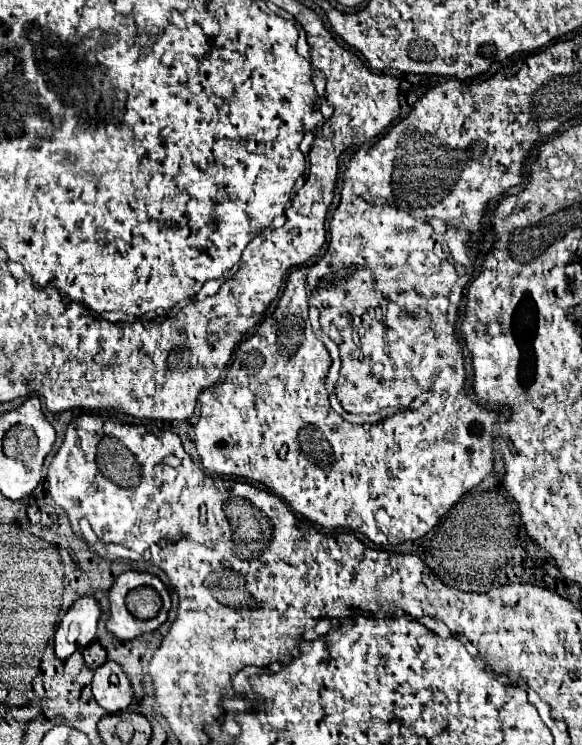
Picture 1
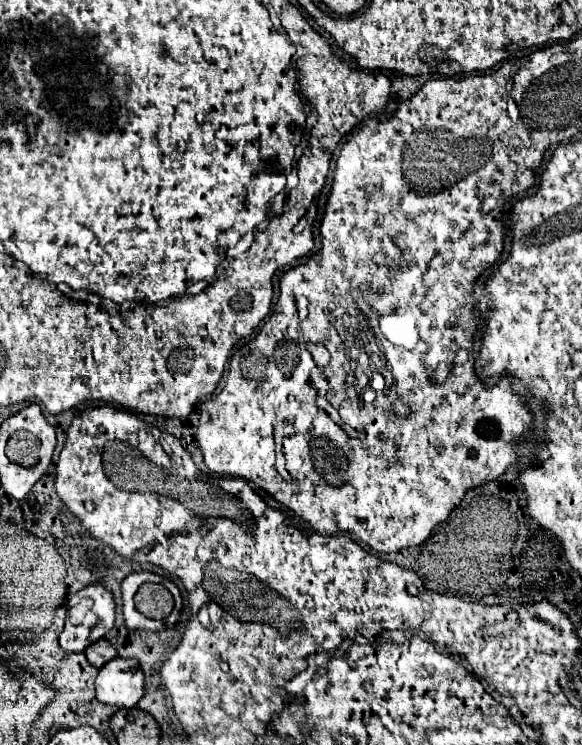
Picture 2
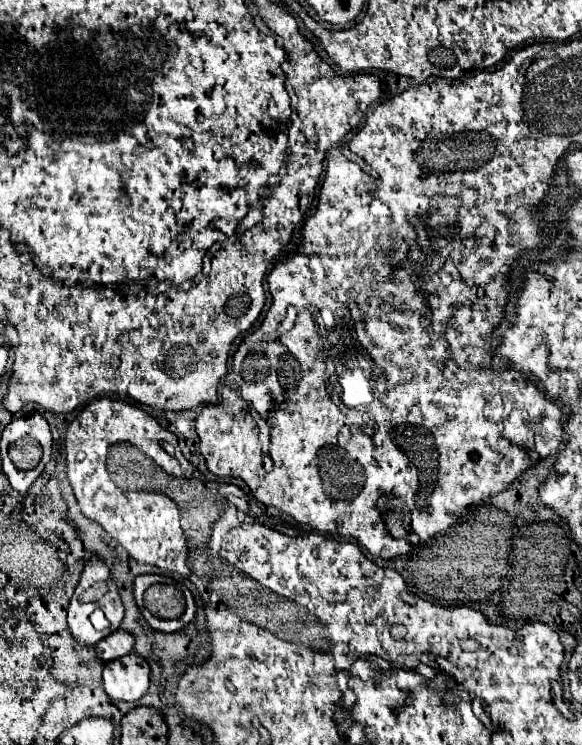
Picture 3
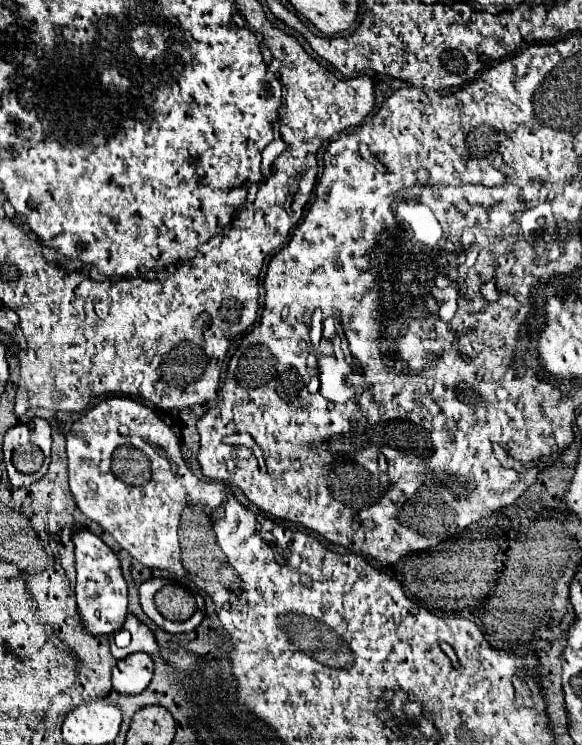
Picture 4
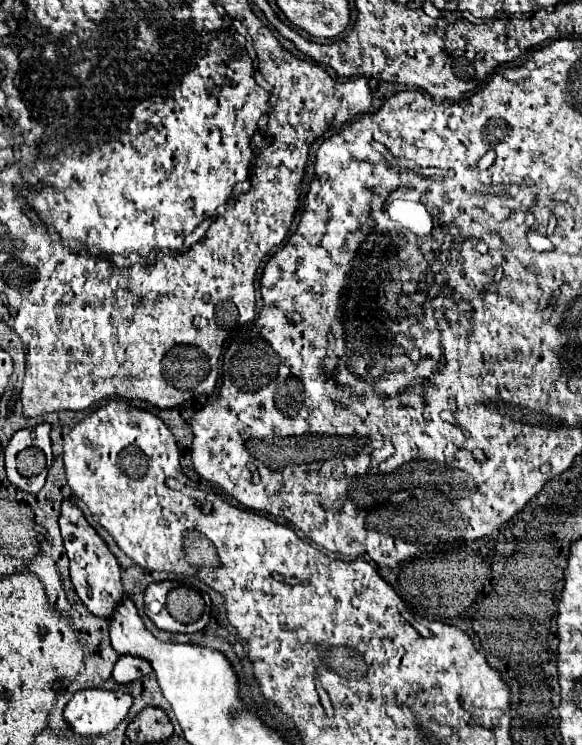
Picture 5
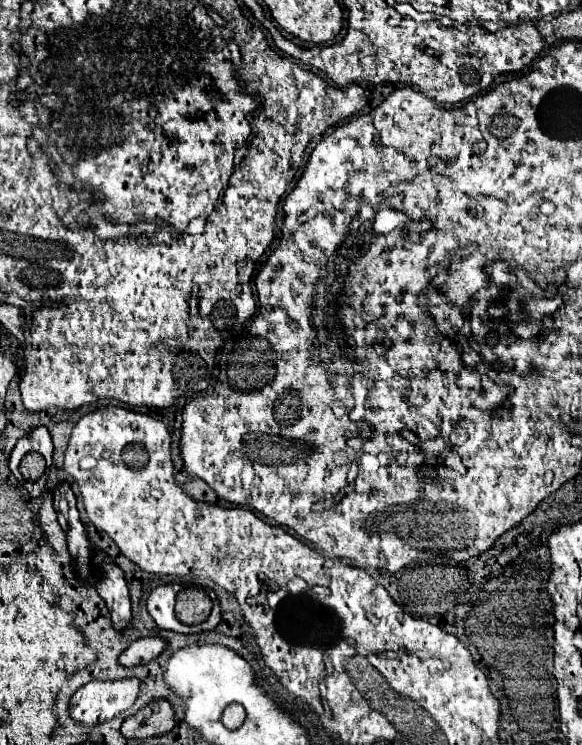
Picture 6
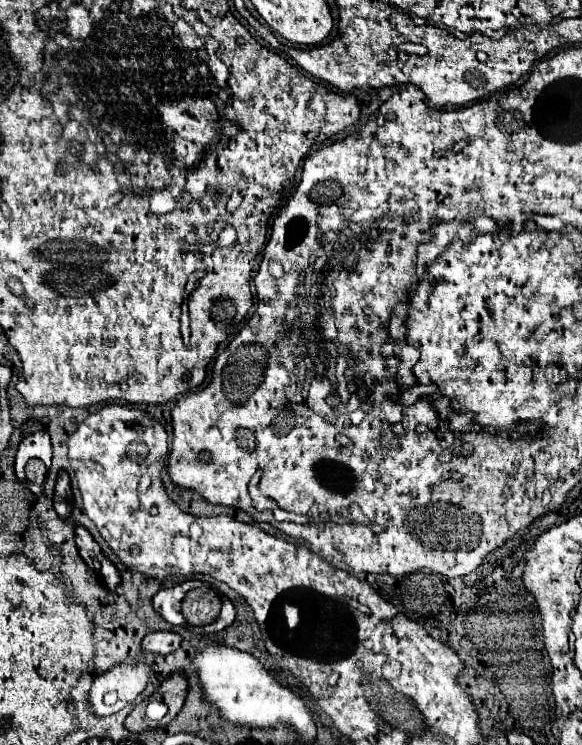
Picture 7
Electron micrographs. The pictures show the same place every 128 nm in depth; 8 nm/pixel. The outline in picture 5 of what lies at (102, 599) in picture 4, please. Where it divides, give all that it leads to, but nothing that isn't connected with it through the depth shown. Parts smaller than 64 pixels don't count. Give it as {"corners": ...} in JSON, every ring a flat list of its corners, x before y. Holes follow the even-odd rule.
{"corners":[[66,500,62,504,60,530,62,530,62,538,64,538,64,548,70,558,72,584,74,584,80,600,94,616,110,620,112,612,116,610,116,604,120,604,120,600,124,600,124,588,122,588,122,580,120,580,118,560,108,550,106,542,96,534,96,530,86,522,82,510,76,508,70,500]]}

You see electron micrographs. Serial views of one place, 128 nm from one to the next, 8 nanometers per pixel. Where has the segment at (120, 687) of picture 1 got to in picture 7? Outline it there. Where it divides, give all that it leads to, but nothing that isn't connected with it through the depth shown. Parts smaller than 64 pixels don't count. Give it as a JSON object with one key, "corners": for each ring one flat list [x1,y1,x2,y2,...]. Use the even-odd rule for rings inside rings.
{"corners":[[152,632,144,636,142,640,142,650,152,652,152,654,172,654,178,650,182,638,176,632]]}

